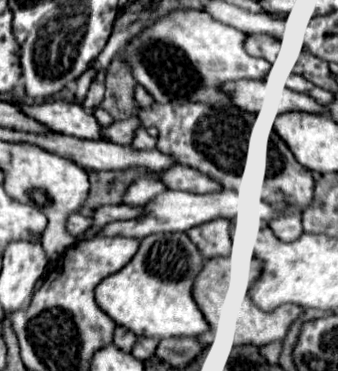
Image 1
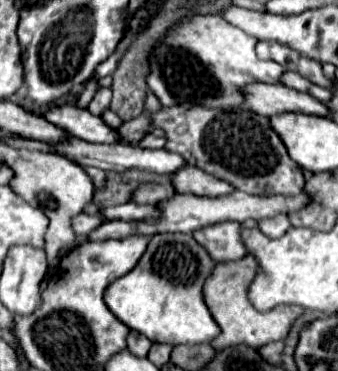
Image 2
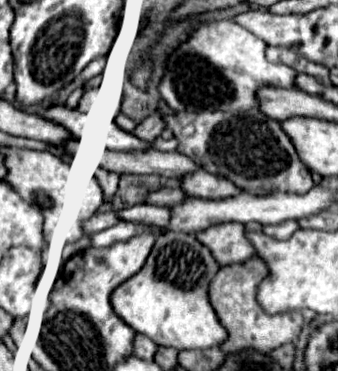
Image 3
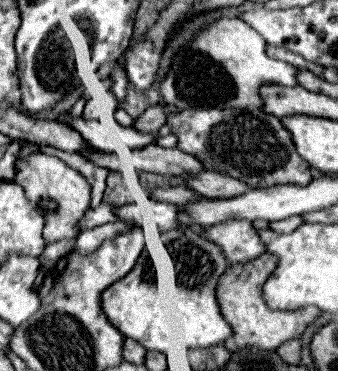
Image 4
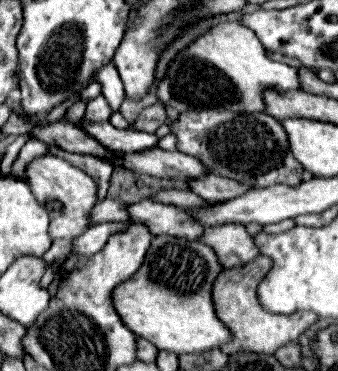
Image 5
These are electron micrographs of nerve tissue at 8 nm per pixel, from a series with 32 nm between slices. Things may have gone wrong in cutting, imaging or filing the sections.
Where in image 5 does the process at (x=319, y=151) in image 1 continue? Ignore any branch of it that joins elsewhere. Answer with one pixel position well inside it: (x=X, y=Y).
(x=324, y=149)

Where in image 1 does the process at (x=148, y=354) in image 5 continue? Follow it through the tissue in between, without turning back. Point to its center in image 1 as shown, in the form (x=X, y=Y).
(x=125, y=340)

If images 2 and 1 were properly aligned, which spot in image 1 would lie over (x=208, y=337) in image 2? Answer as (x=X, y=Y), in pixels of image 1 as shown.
(x=198, y=334)

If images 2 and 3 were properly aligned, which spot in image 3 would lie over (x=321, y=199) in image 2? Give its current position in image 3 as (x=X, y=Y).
(x=329, y=202)

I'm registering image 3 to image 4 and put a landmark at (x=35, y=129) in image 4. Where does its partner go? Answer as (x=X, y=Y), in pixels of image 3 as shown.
(x=26, y=125)

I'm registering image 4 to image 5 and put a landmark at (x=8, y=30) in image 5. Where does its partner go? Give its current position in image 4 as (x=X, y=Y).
(x=7, y=31)

